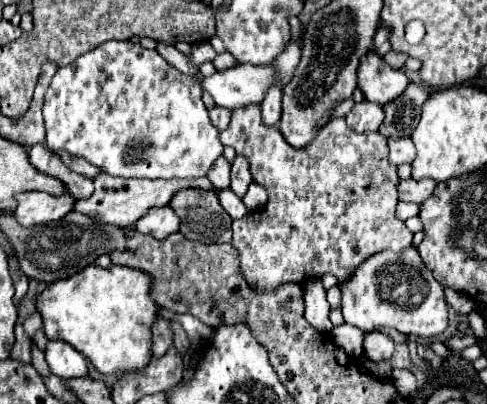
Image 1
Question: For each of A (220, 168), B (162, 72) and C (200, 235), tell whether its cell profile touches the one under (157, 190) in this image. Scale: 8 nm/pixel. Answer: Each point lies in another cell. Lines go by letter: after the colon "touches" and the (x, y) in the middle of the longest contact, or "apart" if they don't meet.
A: touches (210, 182)
B: touches (150, 178)
C: touches (188, 187)

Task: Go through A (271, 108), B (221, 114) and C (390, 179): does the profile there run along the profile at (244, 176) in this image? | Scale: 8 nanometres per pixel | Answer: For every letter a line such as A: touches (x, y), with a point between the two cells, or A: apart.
A: apart
B: apart
C: touches (248, 164)

